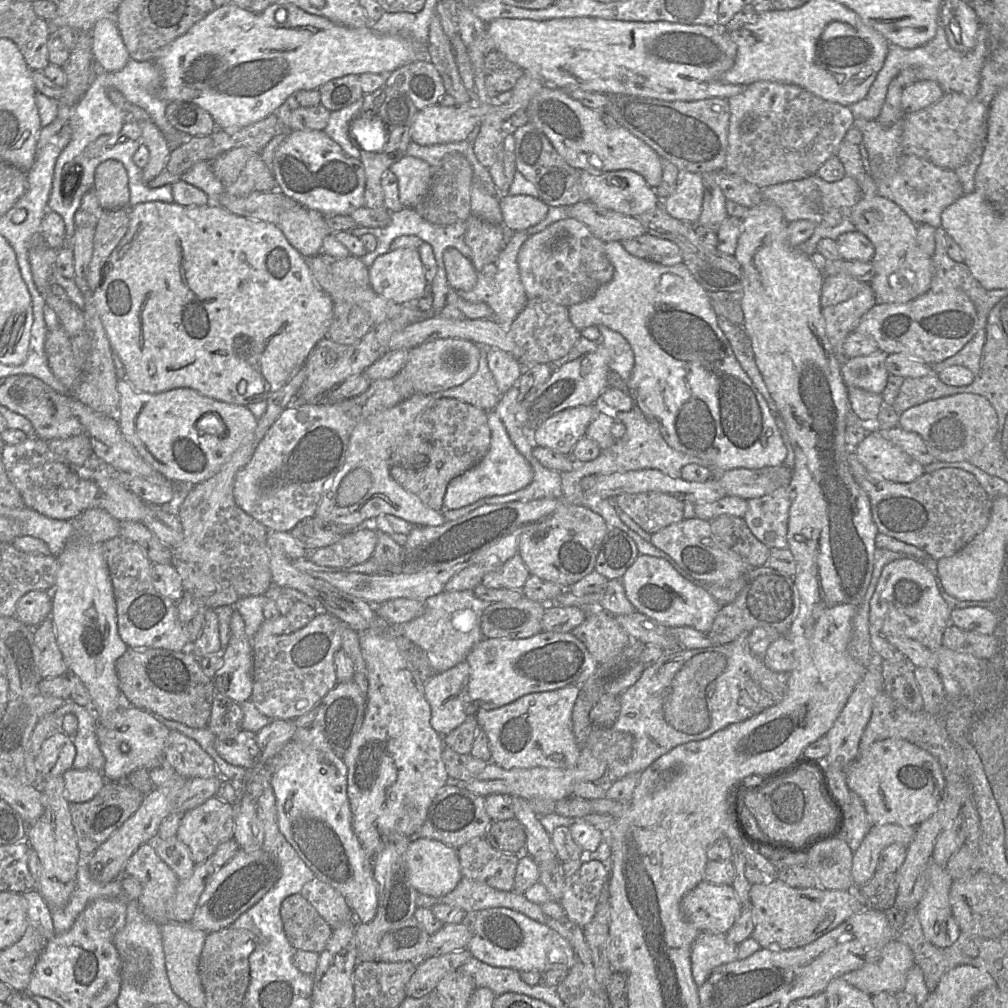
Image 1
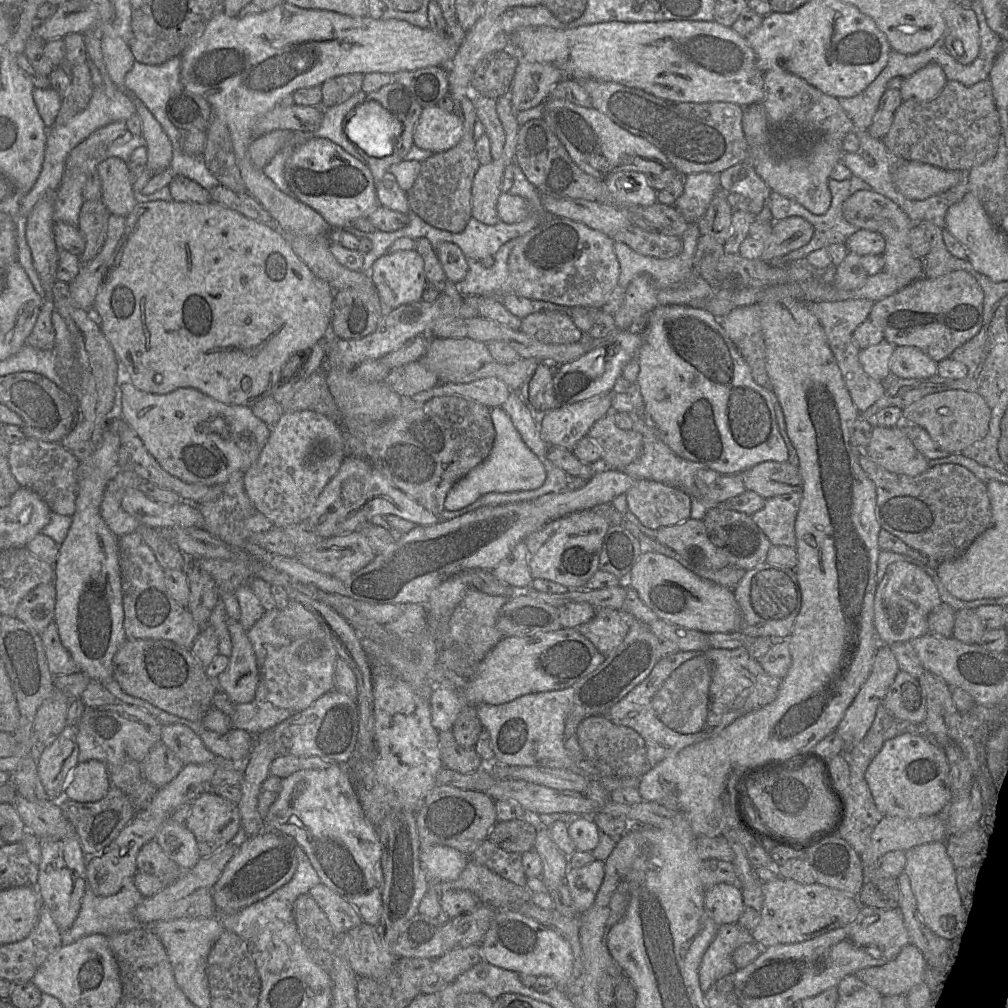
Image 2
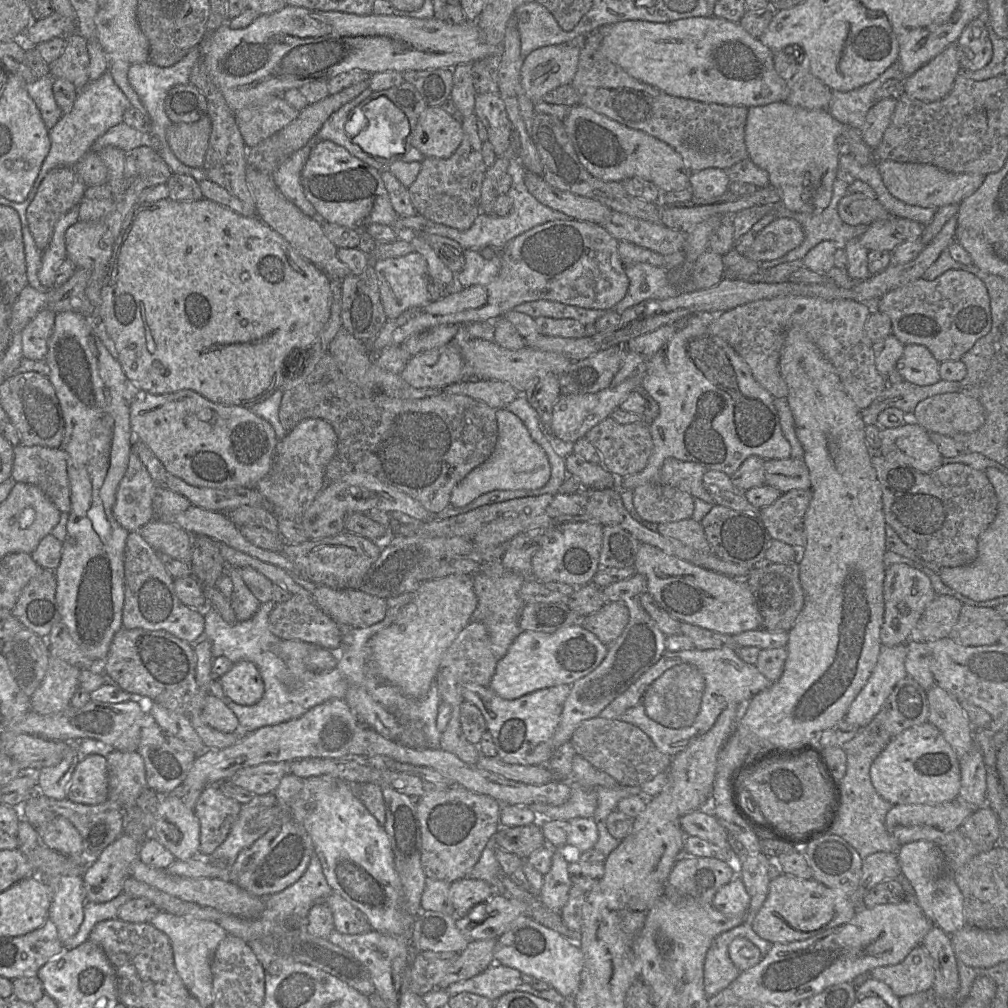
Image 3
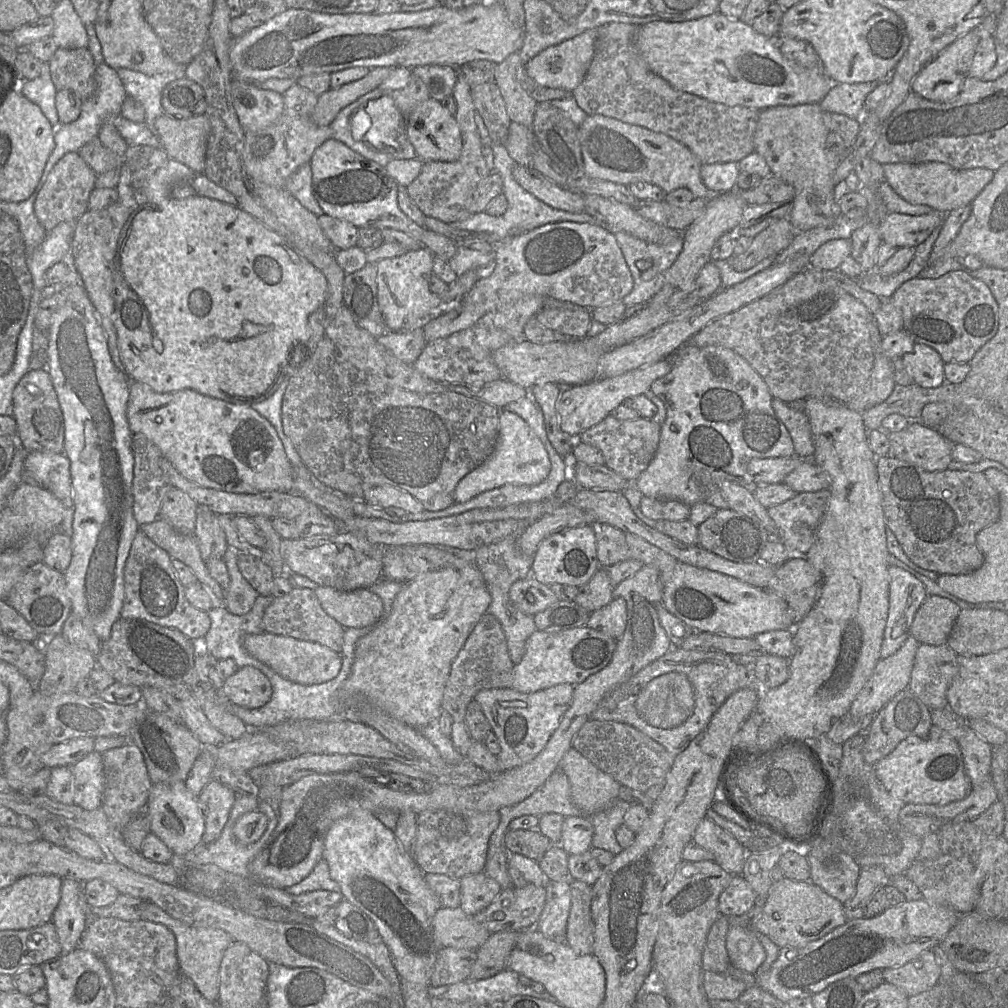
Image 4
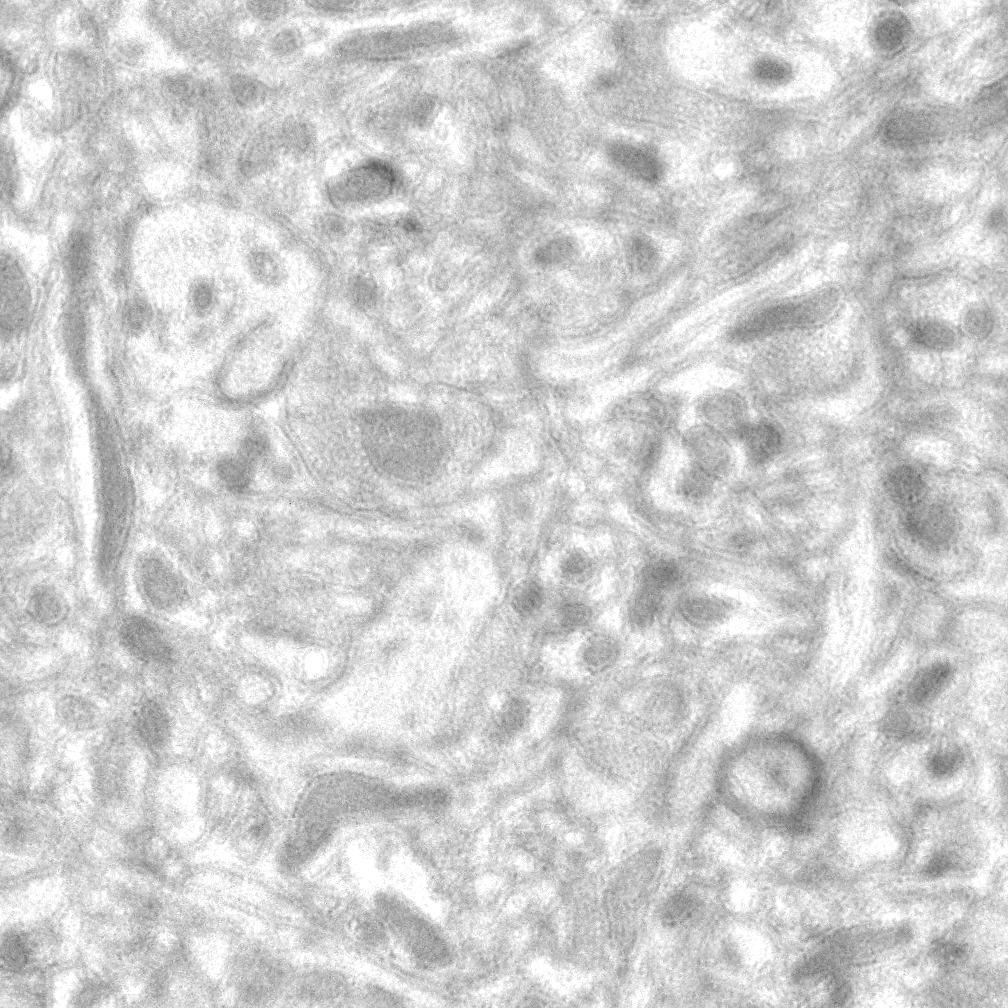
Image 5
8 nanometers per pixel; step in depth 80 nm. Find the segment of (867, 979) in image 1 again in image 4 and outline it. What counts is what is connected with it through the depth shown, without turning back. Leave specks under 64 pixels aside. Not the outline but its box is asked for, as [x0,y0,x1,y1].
[882,950,940,997]

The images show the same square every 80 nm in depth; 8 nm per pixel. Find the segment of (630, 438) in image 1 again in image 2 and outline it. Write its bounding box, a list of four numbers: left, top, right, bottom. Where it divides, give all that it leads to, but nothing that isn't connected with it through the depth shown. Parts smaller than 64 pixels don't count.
[623,412,707,497]

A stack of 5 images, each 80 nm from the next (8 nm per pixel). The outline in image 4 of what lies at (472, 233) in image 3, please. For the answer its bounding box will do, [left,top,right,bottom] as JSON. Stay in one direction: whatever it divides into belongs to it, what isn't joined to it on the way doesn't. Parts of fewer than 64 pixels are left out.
[449,143,602,245]

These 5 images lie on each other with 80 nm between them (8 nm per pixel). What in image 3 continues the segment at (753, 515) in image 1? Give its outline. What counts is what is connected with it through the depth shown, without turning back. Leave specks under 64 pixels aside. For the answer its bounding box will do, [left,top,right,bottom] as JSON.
[758,490,812,551]

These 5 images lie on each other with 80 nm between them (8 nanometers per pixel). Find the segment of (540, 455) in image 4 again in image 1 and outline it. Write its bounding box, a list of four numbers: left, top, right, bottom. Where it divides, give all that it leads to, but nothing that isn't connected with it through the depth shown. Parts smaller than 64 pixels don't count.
[443,409,533,509]

